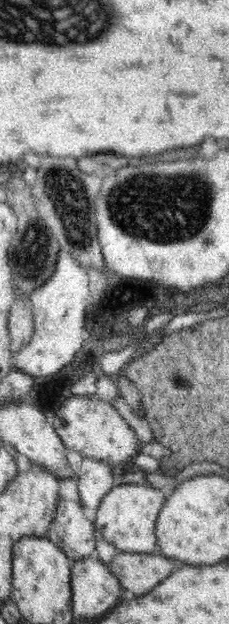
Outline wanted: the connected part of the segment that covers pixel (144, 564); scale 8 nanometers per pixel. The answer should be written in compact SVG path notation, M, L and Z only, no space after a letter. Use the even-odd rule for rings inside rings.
M119 551L107 566L117 576L120 585L134 595L149 593L157 583L175 571L175 561L159 552L138 554Z

